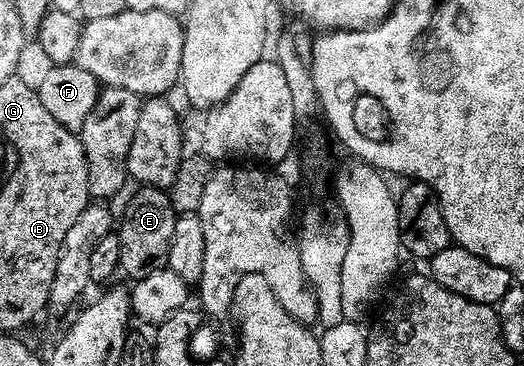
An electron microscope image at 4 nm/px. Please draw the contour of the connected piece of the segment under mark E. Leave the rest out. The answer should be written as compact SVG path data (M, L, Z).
M140 186L132 201L124 208L124 217L118 220L120 237L120 272L135 282L152 271L163 269L168 263L170 238L174 236L177 213L167 191L162 188Z

